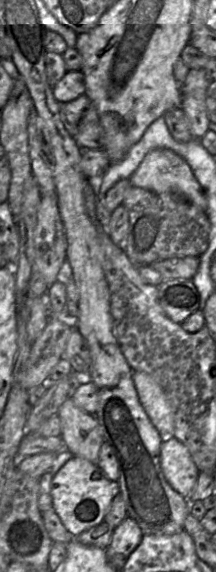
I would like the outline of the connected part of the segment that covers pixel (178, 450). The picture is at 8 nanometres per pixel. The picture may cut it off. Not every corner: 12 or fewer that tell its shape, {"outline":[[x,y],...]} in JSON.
{"outline":[[175,436],[162,439],[160,466],[169,485],[187,497],[199,470]]}

